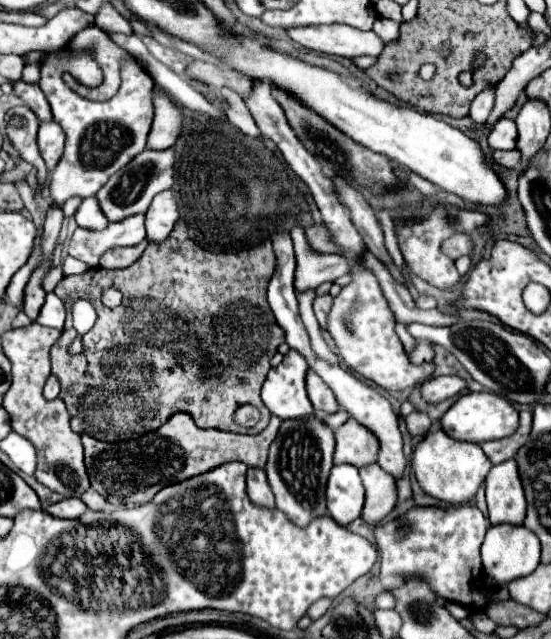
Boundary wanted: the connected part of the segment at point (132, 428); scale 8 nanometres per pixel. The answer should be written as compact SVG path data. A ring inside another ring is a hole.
M178 221L176 227L172 229L172 233L168 235L168 239L164 243L148 243L148 247L144 249L142 257L132 263L130 267L124 267L124 269L104 269L104 267L94 267L92 271L86 271L82 275L70 275L70 277L64 277L54 293L60 295L66 311L68 311L68 317L66 317L66 325L64 325L64 331L60 335L60 339L52 345L52 373L60 379L62 383L62 391L60 391L60 399L66 403L68 411L70 411L70 417L72 417L72 431L76 433L86 433L86 435L92 435L100 441L124 441L124 439L134 439L136 435L144 435L148 431L156 431L158 427L162 427L174 413L190 413L194 423L200 427L200 429L222 429L222 431L232 431L232 433L260 433L264 431L264 427L268 425L268 419L270 419L270 411L264 407L262 399L260 399L260 387L266 379L266 373L270 369L270 359L276 355L278 347L284 343L284 329L276 323L274 315L272 315L272 309L268 307L268 301L266 301L266 287L268 287L268 281L274 273L274 267L276 267L276 259L274 259L274 251L272 251L272 243L270 239L264 239L260 245L254 245L250 249L244 249L244 251L228 251L228 253L216 253L216 251L208 251L208 249L202 249L196 241L192 241L188 237L188 227L186 227L186 221ZM104 287L114 287L114 289L120 289L124 293L124 301L120 307L116 309L108 309L100 303L100 293ZM76 299L88 299L94 309L96 309L96 325L82 335L82 343L84 343L84 353L82 355L68 355L66 347L76 339L76 331L72 327L72 313L70 313L70 307ZM244 403L250 403L254 405L258 411L260 411L260 421L258 425L254 425L252 429L246 429L246 427L240 427L234 423L234 411L244 405Z

